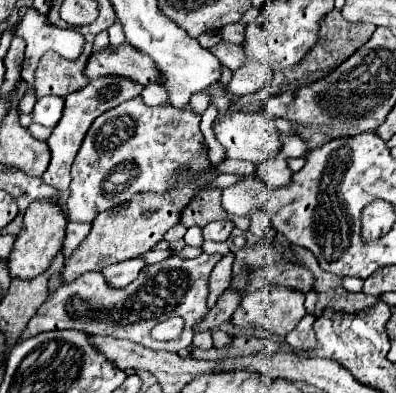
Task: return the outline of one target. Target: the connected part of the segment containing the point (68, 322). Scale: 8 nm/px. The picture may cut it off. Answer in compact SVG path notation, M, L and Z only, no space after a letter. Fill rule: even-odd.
M178 254L168 256L166 260L144 266L142 274L128 284L126 288L114 290L110 288L102 274L98 272L86 272L74 282L60 284L58 290L54 290L46 302L38 308L34 318L26 324L26 330L20 340L26 340L34 334L46 332L46 330L86 330L90 334L98 336L112 336L112 338L126 338L136 344L142 344L152 350L168 350L168 352L180 352L182 348L188 348L192 344L194 326L208 314L206 306L206 294L208 294L208 276L216 262L220 260L220 254L200 254L198 258L182 258ZM170 316L184 318L184 332L178 340L172 342L156 342L150 338L150 328L162 320L168 320Z

